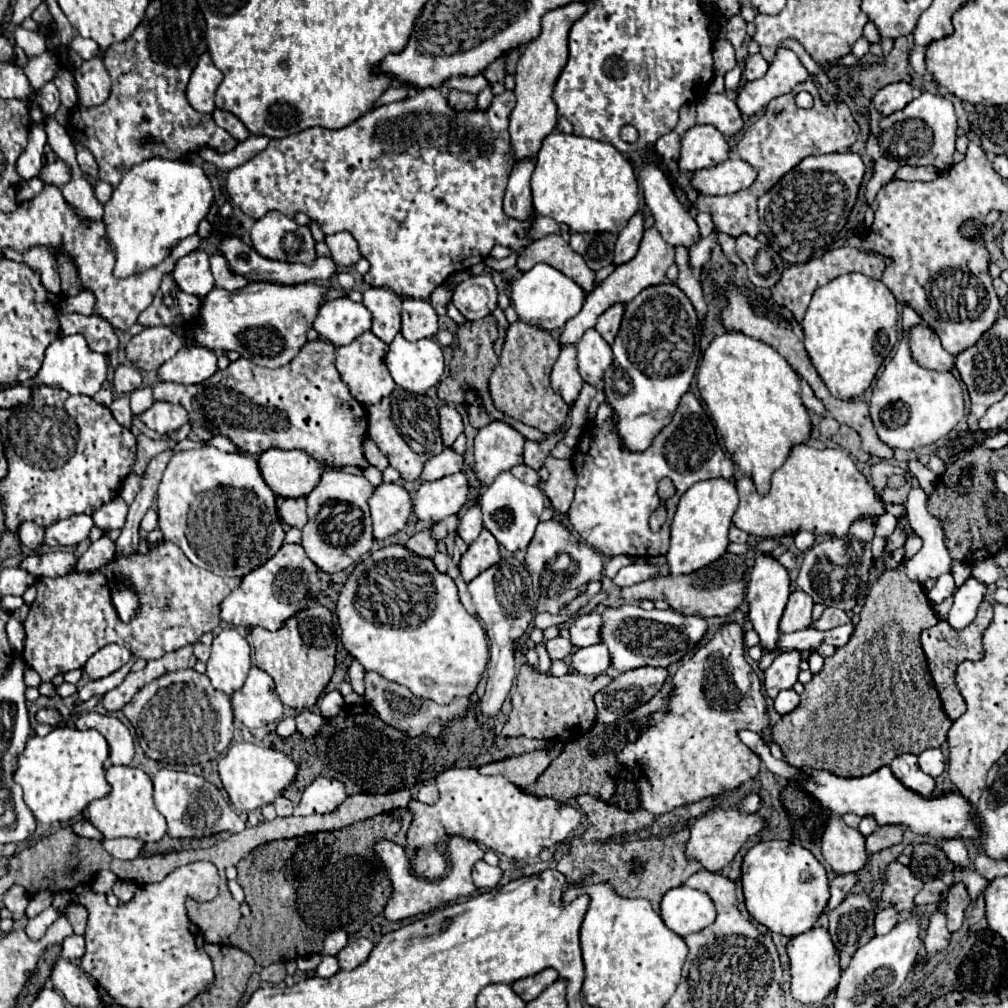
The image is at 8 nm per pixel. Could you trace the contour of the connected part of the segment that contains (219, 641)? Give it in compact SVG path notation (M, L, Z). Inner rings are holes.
M223 629L211 645L211 657L207 661L207 677L211 679L211 685L217 691L223 691L225 695L233 695L235 691L239 691L239 687L243 687L243 683L247 681L251 669L251 649L247 645L247 641L243 639L243 635L235 629Z

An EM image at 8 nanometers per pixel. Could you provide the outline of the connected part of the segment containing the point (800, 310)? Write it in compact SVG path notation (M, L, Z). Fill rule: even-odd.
M839 247L839 249L827 251L823 257L811 259L811 261L801 263L801 265L791 265L789 269L785 269L783 275L781 275L781 281L771 289L773 301L779 303L779 305L785 305L795 315L795 319L801 321L803 315L805 315L805 311L807 311L807 305L811 301L811 295L813 295L813 291L817 287L825 285L827 281L831 281L831 279L835 279L839 275L853 273L853 271L865 273L865 275L869 275L873 279L881 279L883 269L885 269L885 263L883 263L881 255L859 251L859 249L853 249L853 247Z

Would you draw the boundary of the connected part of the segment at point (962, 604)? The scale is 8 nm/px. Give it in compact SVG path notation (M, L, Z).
M971 577L967 583L963 583L955 593L955 601L949 611L947 623L957 631L967 627L975 619L977 607L983 601L983 595L985 595L985 585L979 583L977 579Z

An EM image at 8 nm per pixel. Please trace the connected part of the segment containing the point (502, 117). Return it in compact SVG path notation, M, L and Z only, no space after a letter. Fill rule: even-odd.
M421 89L413 95L409 95L407 99L395 101L395 103L387 103L381 105L369 113L365 113L363 117L359 117L357 121L353 121L351 125L331 131L331 129L323 129L323 127L313 127L307 131L301 131L297 135L285 137L285 139L273 139L269 141L269 145L257 153L255 157L251 157L249 161L245 161L243 165L235 167L229 171L229 179L227 179L227 191L229 197L233 199L233 203L243 209L245 215L253 217L253 219L261 219L267 211L281 211L287 217L293 217L297 211L307 213L311 219L315 219L325 235L331 233L339 233L339 231L349 231L355 241L359 243L359 251L361 255L371 263L371 269L363 275L363 281L369 283L371 287L385 287L395 291L399 297L415 297L415 299L429 299L431 291L435 287L439 287L449 275L459 273L459 271L469 271L473 265L483 263L489 257L489 251L495 245L505 245L513 251L521 251L523 247L527 247L527 243L531 243L531 239L527 237L527 231L533 227L537 213L533 211L529 215L529 219L511 219L509 215L505 215L503 211L503 195L507 189L507 179L511 175L511 169L515 165L515 153L511 151L511 137L509 137L509 115L515 107L515 93L513 91L505 91L501 95L493 97L493 103L487 111L475 109L475 111L455 111L449 103L447 103L447 95L443 89Z

